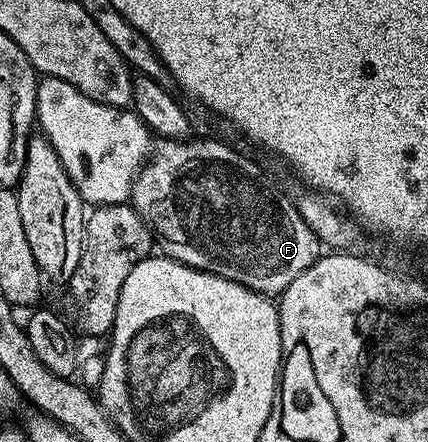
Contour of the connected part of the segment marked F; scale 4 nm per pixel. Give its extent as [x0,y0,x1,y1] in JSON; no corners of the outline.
[131,139,322,295]

